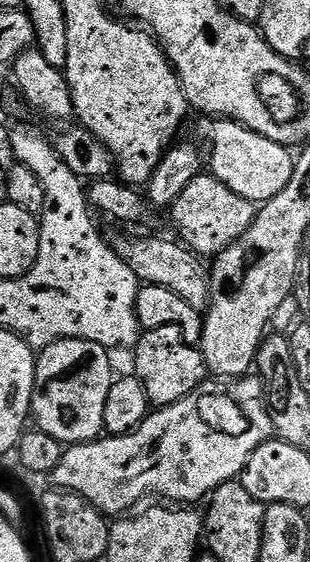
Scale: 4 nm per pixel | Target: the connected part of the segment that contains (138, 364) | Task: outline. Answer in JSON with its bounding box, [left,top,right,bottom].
[133,325,208,407]

